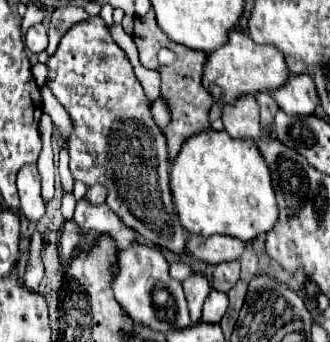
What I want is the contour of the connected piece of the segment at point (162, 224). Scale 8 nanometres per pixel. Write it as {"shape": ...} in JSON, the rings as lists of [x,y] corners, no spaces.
{"shape":[[[95,16],[91,20],[83,20],[71,26],[71,30],[67,30],[67,34],[61,38],[57,52],[49,58],[47,68],[55,70],[57,74],[51,82],[51,90],[73,122],[73,132],[67,140],[69,168],[73,178],[89,186],[107,186],[107,206],[123,220],[125,226],[133,228],[147,244],[161,246],[177,256],[187,256],[187,232],[179,226],[169,188],[171,162],[167,158],[167,140],[161,128],[155,126],[143,88],[135,78],[127,56],[111,38],[107,24],[99,16]]]}

